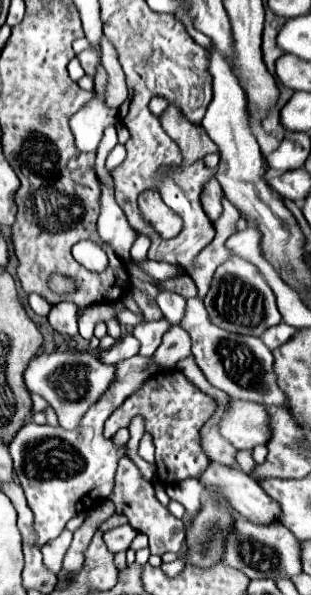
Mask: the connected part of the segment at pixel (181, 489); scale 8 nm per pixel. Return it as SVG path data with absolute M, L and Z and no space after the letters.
M196 477L184 479L176 485L168 485L166 493L170 495L170 499L176 499L178 503L182 503L192 517L200 511L200 501L202 501L204 489L202 489L202 483Z

